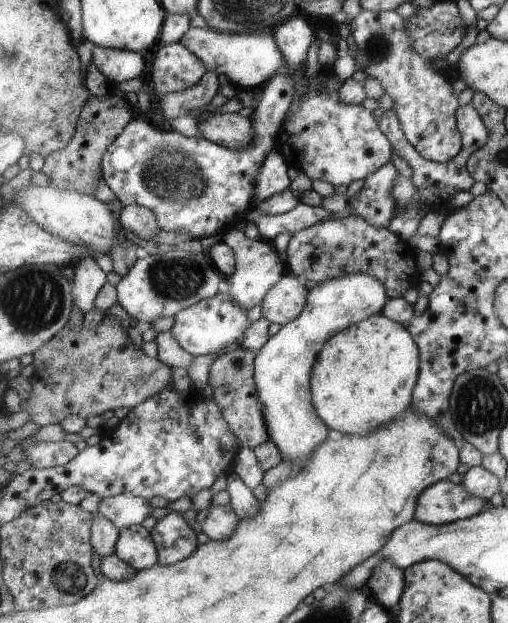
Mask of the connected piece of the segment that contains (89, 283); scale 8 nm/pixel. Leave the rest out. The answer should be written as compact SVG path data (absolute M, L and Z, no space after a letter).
M89 255L81 259L73 270L74 306L85 314L96 305L99 291L107 282L107 274L99 268L95 257Z

